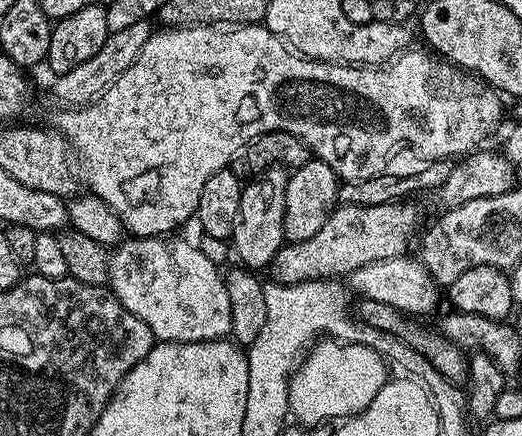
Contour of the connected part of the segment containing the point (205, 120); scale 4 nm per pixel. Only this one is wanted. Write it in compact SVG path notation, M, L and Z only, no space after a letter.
M261 23L257 24L197 24L194 27L186 28L168 28L167 30L155 31L148 38L148 42L144 42L144 46L140 50L140 54L136 58L136 62L132 62L132 66L128 66L128 70L124 70L124 74L120 74L120 78L116 78L116 82L112 82L112 86L108 86L108 90L104 90L104 94L98 97L93 104L83 107L74 116L74 140L72 136L72 144L75 149L78 148L82 151L84 159L90 163L90 186L89 191L95 196L98 196L104 203L114 211L119 219L122 220L123 225L127 229L130 228L135 237L138 238L162 238L165 237L165 232L170 232L173 228L178 228L186 219L193 217L198 211L198 203L200 202L200 193L204 190L204 182L208 182L208 178L212 178L212 174L216 174L220 169L227 167L226 156L229 156L232 160L235 159L245 149L246 145L250 141L256 139L258 136L262 136L266 132L287 132L292 134L296 138L300 138L305 142L311 150L311 153L317 159L323 160L328 166L332 166L334 173L338 175L339 181L345 182L348 180L363 180L364 178L376 178L377 176L411 176L416 174L420 170L424 170L426 164L431 164L437 160L448 160L451 158L462 158L467 154L475 151L498 127L502 124L502 99L499 93L495 89L491 88L488 84L484 83L481 79L475 78L473 75L467 74L465 71L459 70L455 65L439 58L437 55L426 52L405 52L405 50L399 51L397 54L390 57L389 60L376 64L373 66L355 66L352 64L340 64L337 62L327 62L325 60L312 60L309 56L300 56L297 52L286 47L279 36L272 34Z

